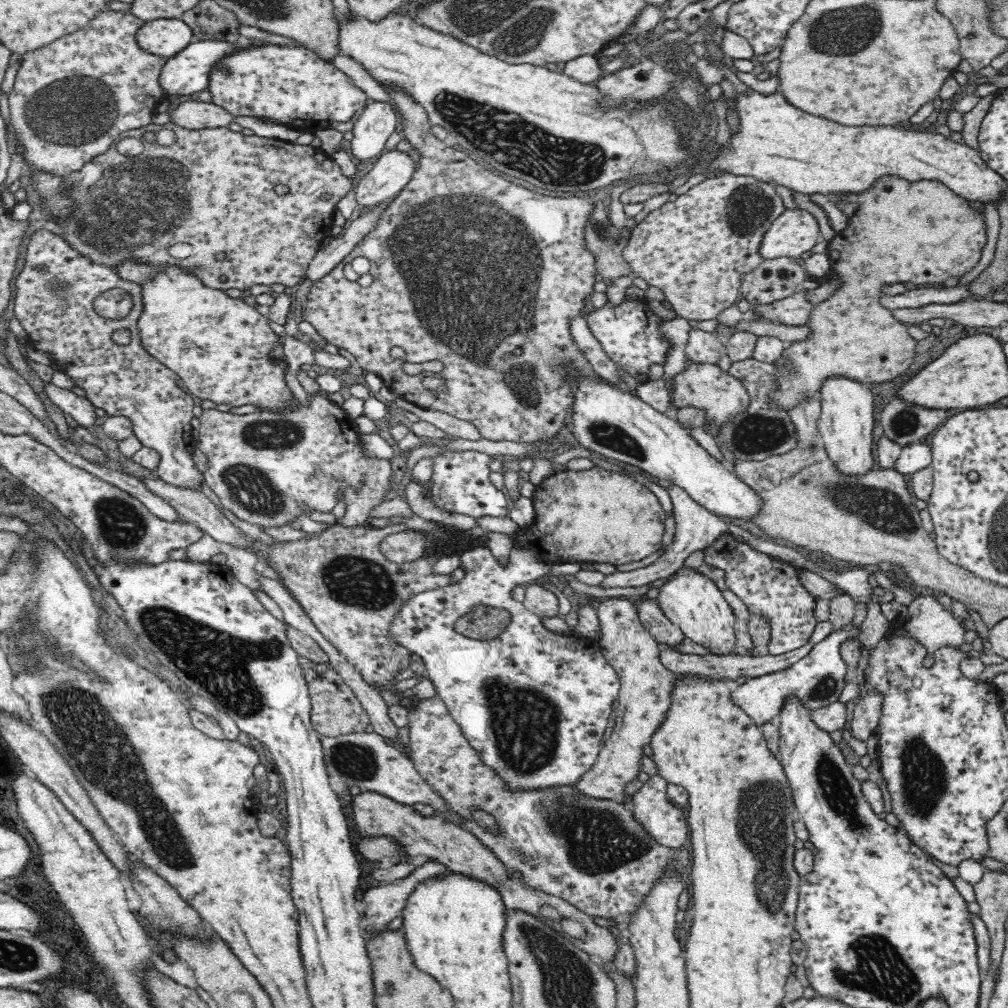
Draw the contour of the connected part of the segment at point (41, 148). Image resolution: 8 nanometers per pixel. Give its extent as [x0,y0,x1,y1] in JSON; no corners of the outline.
[8,8,166,179]

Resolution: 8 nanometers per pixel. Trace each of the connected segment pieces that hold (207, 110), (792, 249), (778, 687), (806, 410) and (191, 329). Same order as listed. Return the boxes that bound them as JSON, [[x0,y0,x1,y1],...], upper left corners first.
[[170,101,234,130],[760,209,820,258],[732,622,862,725],[789,394,821,446],[117,261,296,410]]

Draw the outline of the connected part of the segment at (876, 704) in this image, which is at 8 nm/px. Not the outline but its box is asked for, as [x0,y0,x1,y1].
[850,691,884,741]

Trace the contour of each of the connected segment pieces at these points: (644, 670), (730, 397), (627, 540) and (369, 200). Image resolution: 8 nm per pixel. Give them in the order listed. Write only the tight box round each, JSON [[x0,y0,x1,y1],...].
[[572,598,677,803],[671,364,750,429],[514,466,667,567],[356,152,417,208]]

